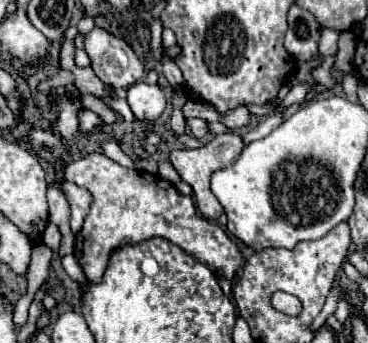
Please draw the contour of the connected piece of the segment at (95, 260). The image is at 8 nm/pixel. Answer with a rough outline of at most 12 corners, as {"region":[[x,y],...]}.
{"region":[[105,154],[63,174],[93,194],[73,252],[91,282],[113,250],[167,238],[233,280],[237,242],[157,174]]}

